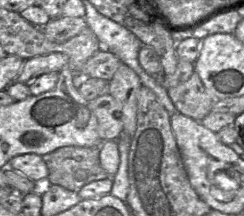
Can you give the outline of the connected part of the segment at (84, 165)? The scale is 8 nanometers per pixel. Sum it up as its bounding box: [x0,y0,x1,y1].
[42,146,108,193]

